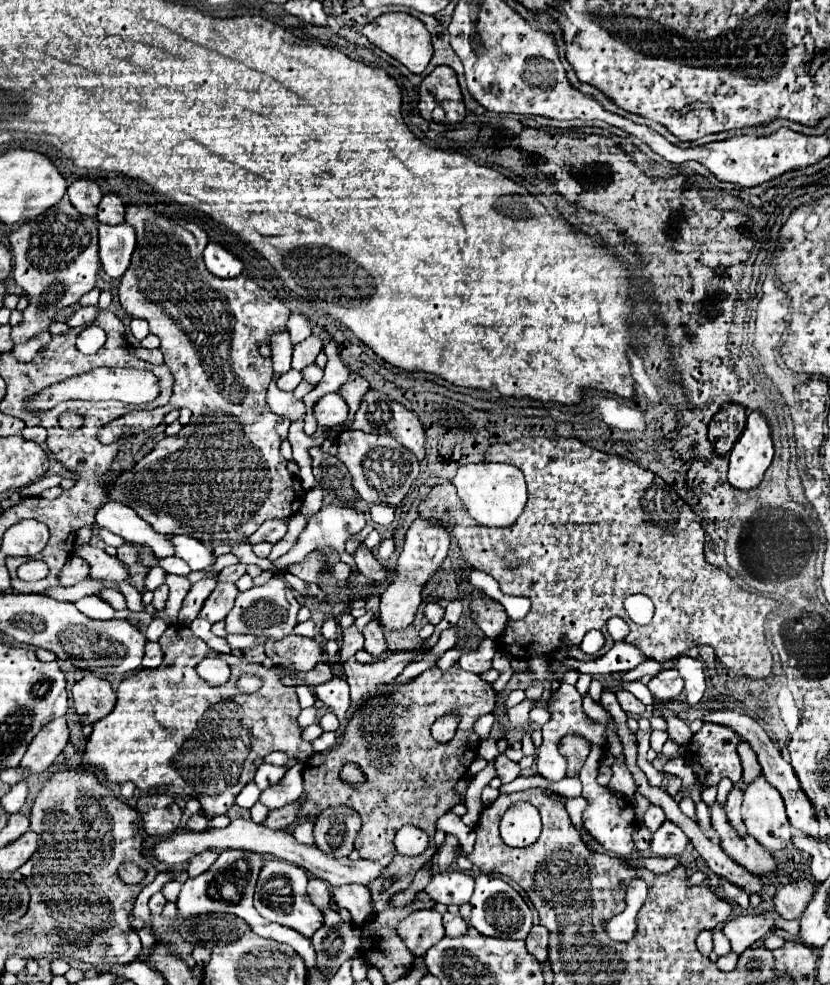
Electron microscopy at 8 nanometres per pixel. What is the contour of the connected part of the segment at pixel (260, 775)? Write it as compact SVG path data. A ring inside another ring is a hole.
M260 764L258 766L258 772L256 772L256 778L254 778L254 782L256 782L256 786L260 788L260 790L266 790L268 786L274 786L274 784L278 784L282 778L284 778L284 774L286 774L286 766L274 766L274 764Z

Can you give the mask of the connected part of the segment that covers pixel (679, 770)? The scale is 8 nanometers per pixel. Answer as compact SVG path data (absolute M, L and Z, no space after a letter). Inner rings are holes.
M676 758L676 760L672 760L672 762L667 762L664 764L662 772L671 774L672 776L680 776L682 782L684 782L684 786L690 786L690 784L696 780L694 770L692 770L690 764L686 762L686 758Z

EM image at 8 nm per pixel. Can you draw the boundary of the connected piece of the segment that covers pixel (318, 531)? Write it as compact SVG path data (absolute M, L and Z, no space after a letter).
M328 504L328 506L322 506L310 520L308 520L308 526L304 528L304 532L298 536L297 542L294 547L283 556L280 556L278 560L273 561L274 567L270 570L263 571L259 576L254 578L254 584L260 586L264 584L266 580L270 580L277 572L282 572L284 566L289 566L292 562L300 562L300 558L304 558L308 552L312 550L322 550L322 548L332 548L340 554L341 561L348 564L352 568L352 575L357 575L356 564L352 555L349 555L344 550L344 544L350 536L354 536L356 532L360 532L362 528L366 526L366 520L364 520L364 514L356 508L336 506L336 504Z

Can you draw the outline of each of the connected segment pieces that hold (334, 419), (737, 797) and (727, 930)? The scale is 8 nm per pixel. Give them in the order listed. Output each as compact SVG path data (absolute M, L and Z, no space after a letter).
M338 392L326 394L316 406L314 406L314 416L322 428L330 428L332 424L338 424L346 420L348 414L348 404L342 400Z
M734 784L734 788L730 790L728 794L728 800L726 800L726 814L728 814L728 820L730 824L734 826L734 830L738 830L738 834L746 834L746 826L742 822L742 816L740 816L740 804L742 804L742 790L738 784Z
M736 916L722 926L724 936L732 944L732 952L742 954L746 948L762 940L770 930L774 930L772 916Z

